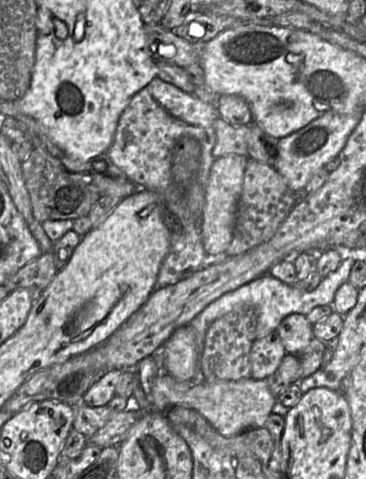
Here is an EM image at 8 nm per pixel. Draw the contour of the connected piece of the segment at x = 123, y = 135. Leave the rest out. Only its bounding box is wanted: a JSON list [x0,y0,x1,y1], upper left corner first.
[106,77,219,290]

